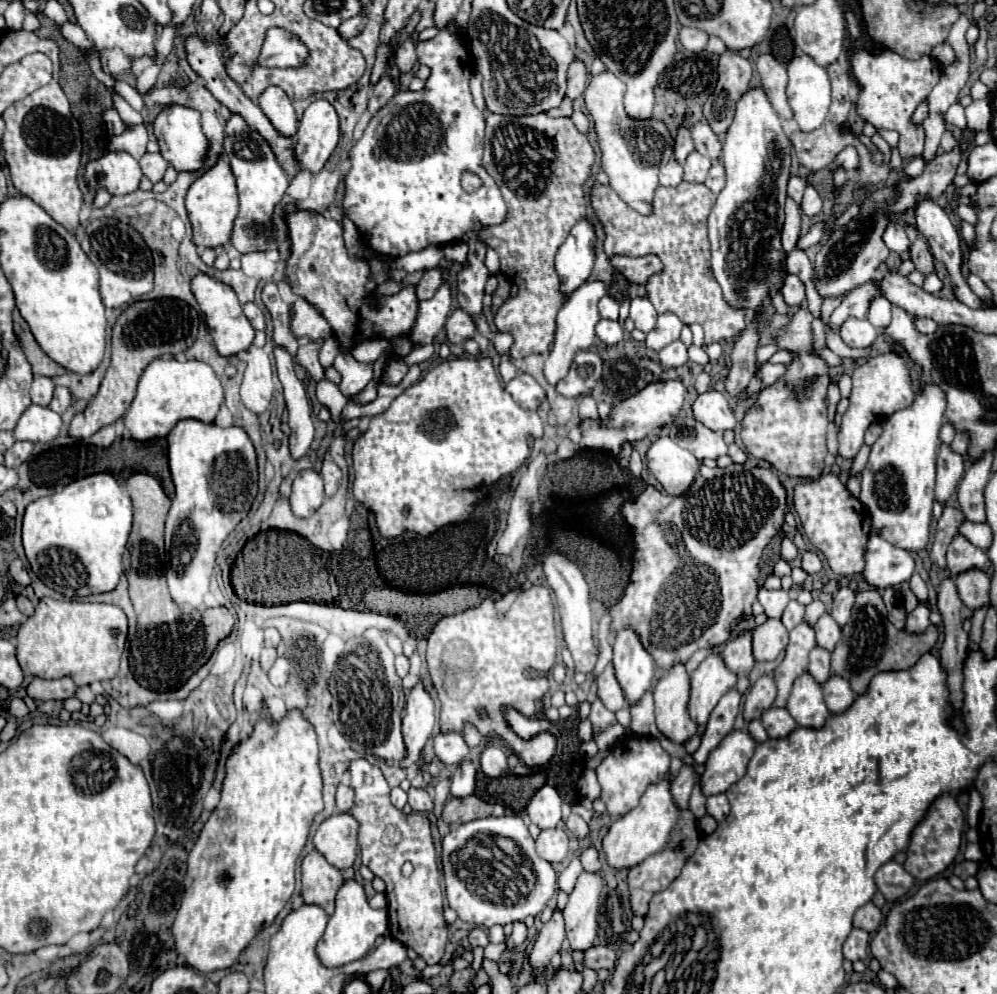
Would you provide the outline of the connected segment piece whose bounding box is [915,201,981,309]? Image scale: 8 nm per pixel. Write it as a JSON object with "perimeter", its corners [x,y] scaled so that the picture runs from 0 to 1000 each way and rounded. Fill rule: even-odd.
{"perimeter":[[[924,202],[924,204],[918,208],[918,218],[920,218],[920,230],[922,230],[922,234],[928,236],[930,246],[932,246],[936,259],[938,259],[940,263],[944,263],[946,269],[948,269],[950,275],[952,275],[952,281],[954,281],[954,285],[956,285],[956,297],[958,297],[958,301],[964,303],[964,305],[968,305],[968,307],[972,307],[974,311],[984,311],[982,299],[974,293],[974,289],[970,287],[970,283],[968,283],[968,279],[966,279],[966,275],[964,275],[964,240],[962,240],[960,230],[956,228],[954,220],[950,218],[950,214],[948,214],[940,204],[936,204],[936,202]]]}

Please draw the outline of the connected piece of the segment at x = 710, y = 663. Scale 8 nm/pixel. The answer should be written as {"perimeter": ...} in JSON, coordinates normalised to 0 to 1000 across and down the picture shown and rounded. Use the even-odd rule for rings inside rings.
{"perimeter":[[[713,657],[695,677],[693,677],[693,701],[691,701],[691,721],[699,729],[707,729],[719,705],[737,691],[739,681],[727,671],[719,657]]]}

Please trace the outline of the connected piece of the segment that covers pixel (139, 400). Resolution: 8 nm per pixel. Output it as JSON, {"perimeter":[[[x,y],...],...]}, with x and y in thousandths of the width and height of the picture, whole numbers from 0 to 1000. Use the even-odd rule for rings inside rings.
{"perimeter":[[[184,354],[177,361],[155,361],[147,367],[139,381],[137,397],[127,411],[123,424],[135,444],[149,444],[155,440],[168,440],[172,432],[184,422],[198,422],[212,426],[224,405],[224,389],[216,373],[202,363],[187,363]],[[186,364],[186,365],[180,365]]]}

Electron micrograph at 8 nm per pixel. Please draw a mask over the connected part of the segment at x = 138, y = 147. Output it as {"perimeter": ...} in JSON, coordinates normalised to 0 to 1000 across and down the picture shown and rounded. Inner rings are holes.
{"perimeter":[[[143,126],[129,130],[117,138],[111,138],[109,152],[127,152],[135,160],[141,160],[147,146],[147,130]]]}

